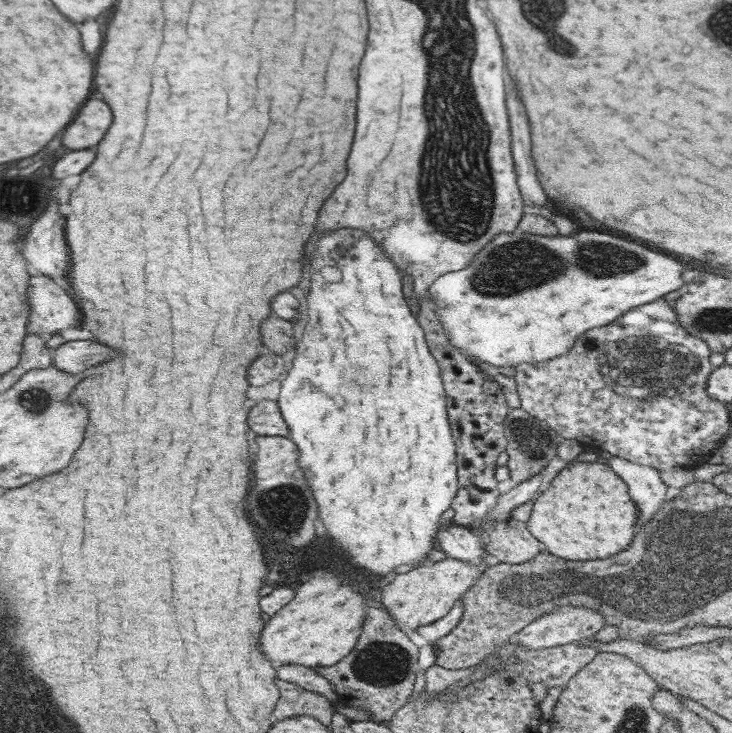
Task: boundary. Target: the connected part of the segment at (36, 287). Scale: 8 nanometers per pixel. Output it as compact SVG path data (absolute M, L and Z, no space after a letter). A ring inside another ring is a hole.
M45 274L31 278L31 308L31 322L37 322L41 335L48 337L81 325L83 312L78 301L57 280Z

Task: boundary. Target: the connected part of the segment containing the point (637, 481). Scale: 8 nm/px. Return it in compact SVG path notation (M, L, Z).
M610 457L607 465L623 478L623 482L627 482L627 486L631 486L631 498L639 502L639 514L643 514L635 530L643 528L665 500L667 486L660 479L659 471L619 457Z

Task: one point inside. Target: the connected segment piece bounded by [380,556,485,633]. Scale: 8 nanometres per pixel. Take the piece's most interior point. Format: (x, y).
(419, 597)

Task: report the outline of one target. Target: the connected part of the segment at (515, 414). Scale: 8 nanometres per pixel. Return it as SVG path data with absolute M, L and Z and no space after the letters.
M521 407L510 409L504 420L504 435L507 439L505 452L508 454L506 466L510 479L516 484L526 481L537 474L555 455L558 444L564 438L551 430L546 422L537 420Z

